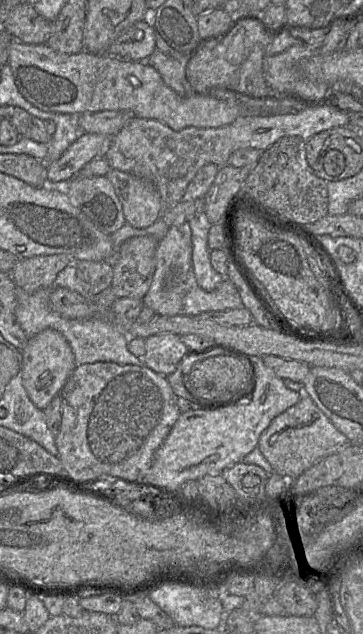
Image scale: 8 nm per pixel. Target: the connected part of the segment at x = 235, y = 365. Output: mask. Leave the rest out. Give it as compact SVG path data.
M215 355L195 363L183 381L193 397L208 402L228 401L249 389L251 369L243 358Z

